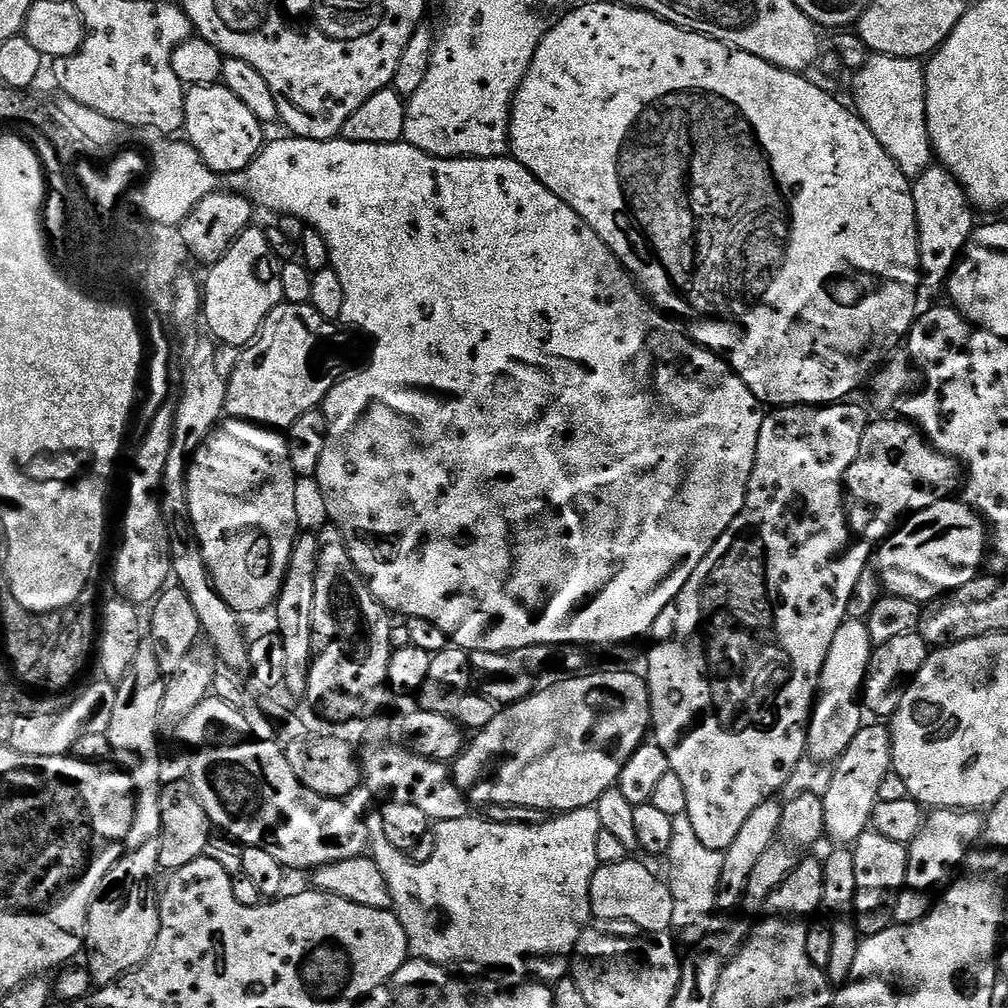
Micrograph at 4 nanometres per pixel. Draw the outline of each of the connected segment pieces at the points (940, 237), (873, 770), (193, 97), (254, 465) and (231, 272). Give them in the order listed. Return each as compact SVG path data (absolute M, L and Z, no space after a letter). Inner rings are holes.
M933 166L918 176L911 181L916 238L920 251L918 271L925 285L943 285L952 275L956 261L960 259L968 239L972 237L974 208L968 203L968 196L961 192L960 184L945 169Z
M865 723L854 734L854 742L832 768L830 786L823 796L824 802L824 836L833 840L836 846L855 845L856 839L869 831L870 817L878 803L878 785L882 778L892 771L892 733L883 723Z
M223 83L188 88L184 93L183 135L212 172L244 172L266 143L265 125Z
M231 418L221 419L220 423L213 428L210 435L204 439L204 444L201 445L200 449L196 451L195 457L191 464L188 466L188 479L186 481L186 495L188 497L188 518L192 526L194 533L194 539L200 546L200 554L204 559L206 566L208 567L208 575L212 577L212 587L218 590L218 594L230 607L232 607L238 614L245 614L244 612L264 612L273 607L280 593L280 587L284 581L284 575L288 569L288 563L290 562L290 554L292 553L292 546L294 543L294 533L297 531L296 528L296 483L298 483L297 477L294 475L290 462L288 461L288 441L279 431L271 428L263 427L259 424L252 424L248 420L233 420Z
M249 226L223 258L207 269L208 277L202 280L202 324L204 320L219 343L239 349L251 344L264 319L284 300L278 264L272 261L272 252L274 248L268 243L267 235L256 226Z

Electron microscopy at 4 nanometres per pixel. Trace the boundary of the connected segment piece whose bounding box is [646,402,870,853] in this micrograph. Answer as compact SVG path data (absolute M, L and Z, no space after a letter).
M852 403L780 406L765 415L762 430L758 434L758 450L743 510L737 514L734 522L730 522L722 538L714 542L706 558L702 558L698 570L690 574L686 586L682 586L682 590L666 606L666 610L658 614L650 633L653 648L648 652L648 672L646 671L648 697L652 707L650 732L655 744L666 754L669 769L678 774L678 778L682 778L682 786L686 789L686 814L690 818L690 826L694 826L694 834L698 834L698 842L702 842L702 846L710 846L710 850L715 852L723 853L727 850L730 842L734 842L734 837L738 835L738 830L742 830L746 818L750 818L750 814L754 814L754 810L758 810L762 802L773 799L792 777L800 761L805 759L808 722L812 718L812 706L816 703L816 689L820 687L820 671L826 662L830 642L834 642L834 634L838 634L848 615L848 603L854 594L858 578L870 564L870 548L867 543L856 542L853 548L848 548L850 529L842 485L846 470L854 462L854 458L858 458L862 434L870 423L870 416L864 413L865 405Z

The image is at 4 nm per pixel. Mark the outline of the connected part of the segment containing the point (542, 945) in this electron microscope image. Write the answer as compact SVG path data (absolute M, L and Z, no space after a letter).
M595 807L579 808L573 812L562 812L553 815L541 825L500 825L498 822L488 821L475 814L458 818L454 822L439 822L435 825L434 854L426 858L426 862L416 864L405 853L400 852L382 834L382 818L379 811L367 813L368 852L372 861L382 870L382 878L386 878L386 886L390 890L392 899L391 911L395 912L398 922L402 922L402 930L406 930L409 953L417 960L429 960L432 964L456 966L452 964L485 964L488 968L505 968L508 972L517 972L520 978L531 978L536 982L555 982L565 979L570 972L570 957L576 951L576 943L580 935L589 927L593 919L590 906L590 882L594 878L598 862L598 834L602 831L600 819Z

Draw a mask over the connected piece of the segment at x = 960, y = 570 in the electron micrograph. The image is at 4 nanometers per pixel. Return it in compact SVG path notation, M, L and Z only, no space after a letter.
M941 498L934 506L912 513L887 540L879 541L877 548L880 549L877 552L875 549L874 552L874 571L881 589L887 595L913 600L915 604L924 606L953 592L955 588L966 586L966 582L976 579L981 571L980 563L984 560L984 536L986 540L986 525L981 520L979 512L969 508L963 499Z

